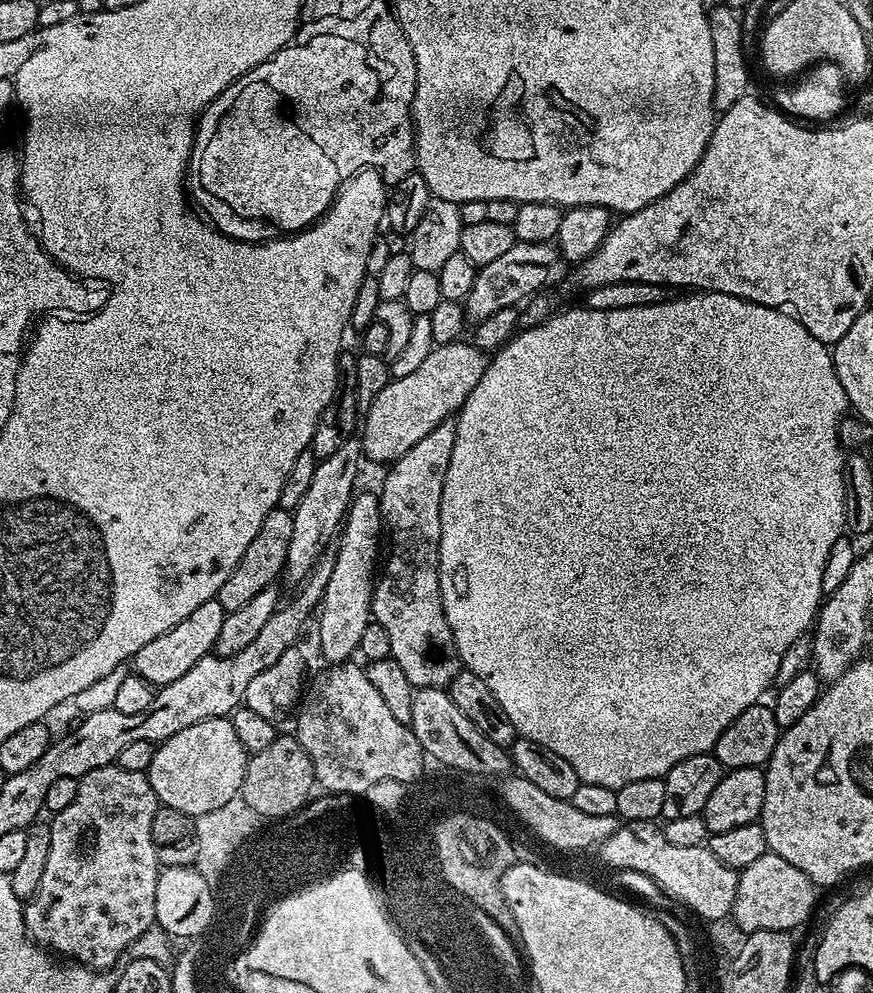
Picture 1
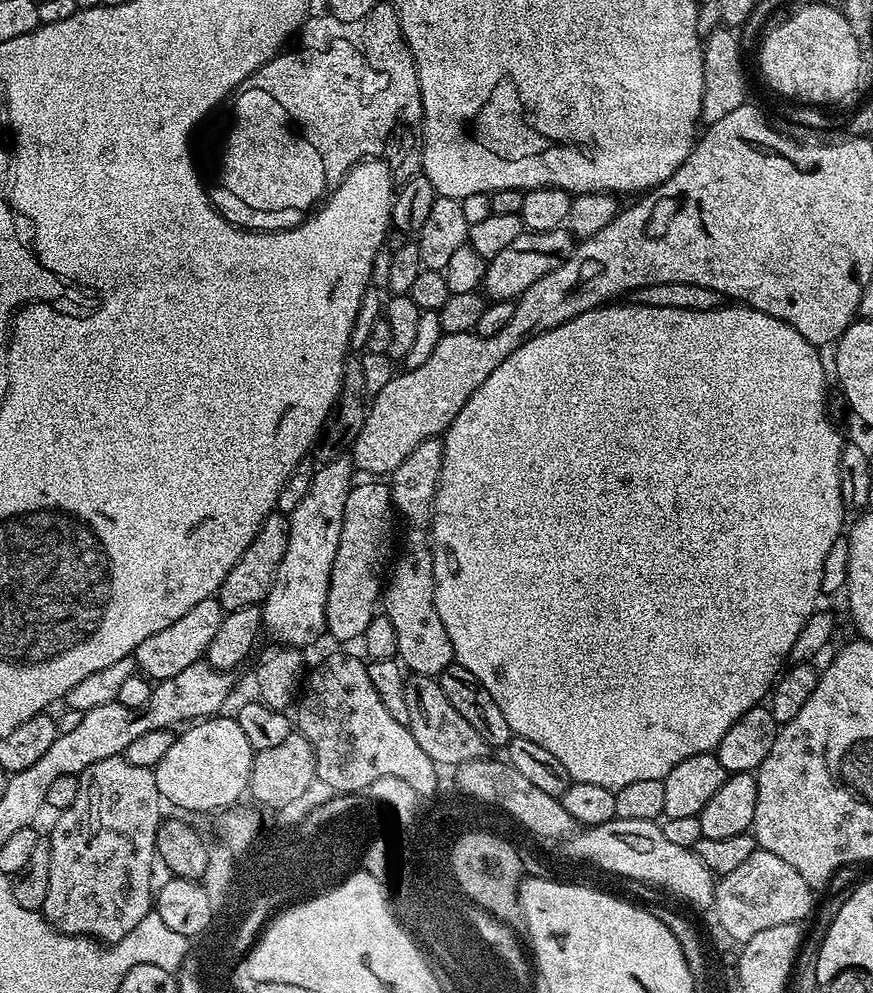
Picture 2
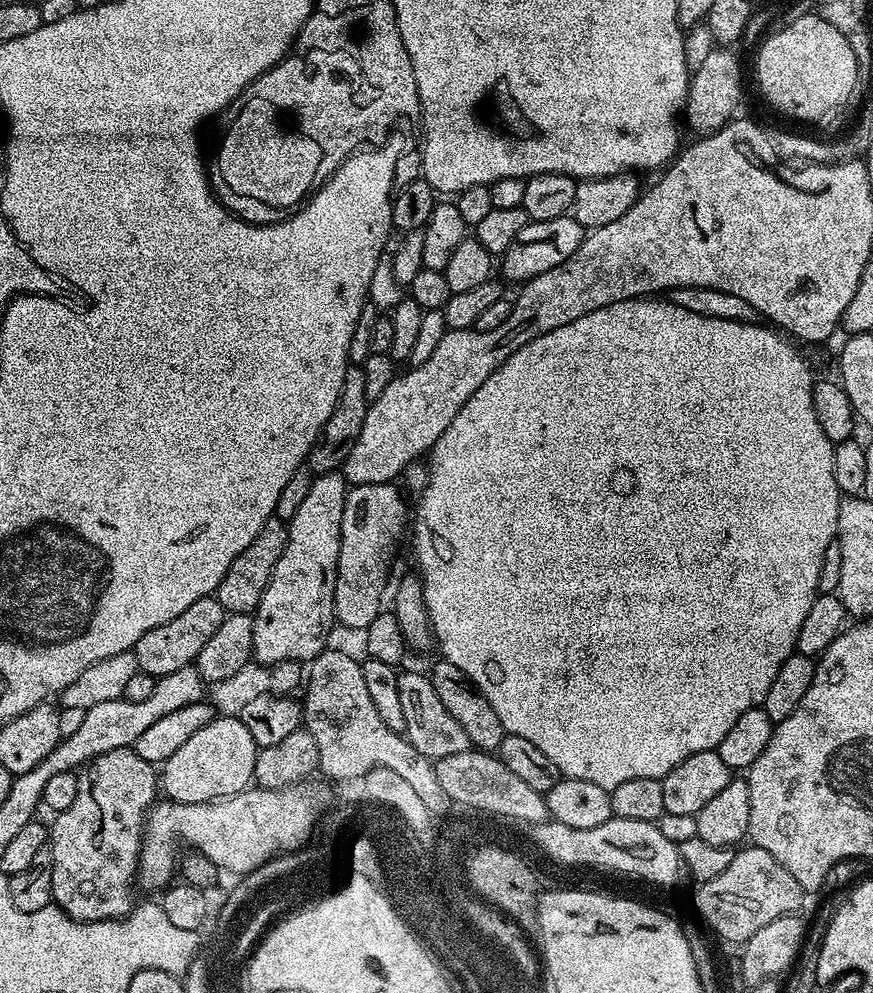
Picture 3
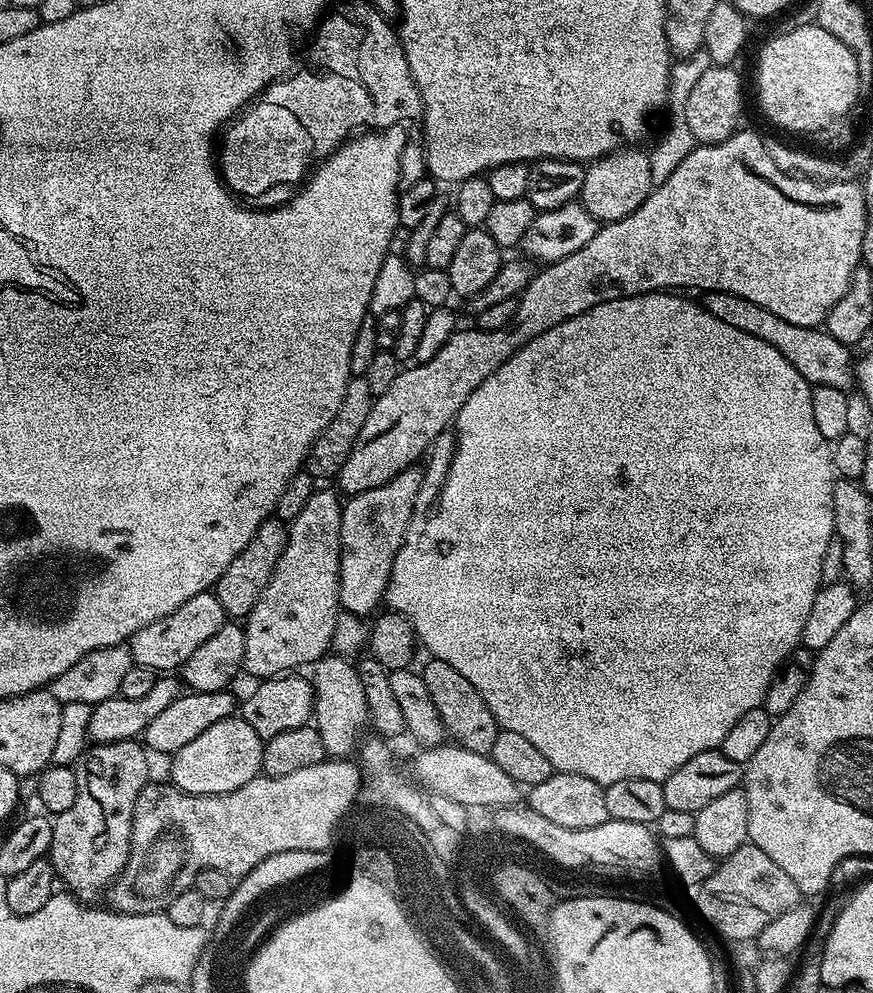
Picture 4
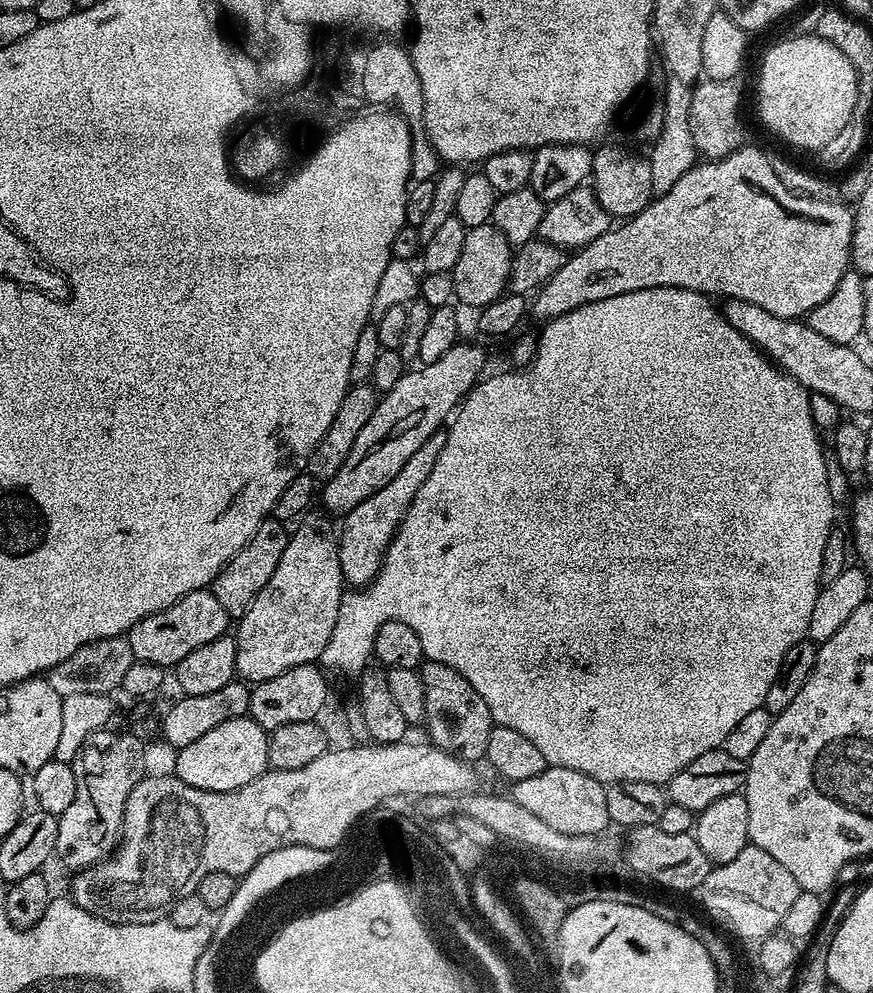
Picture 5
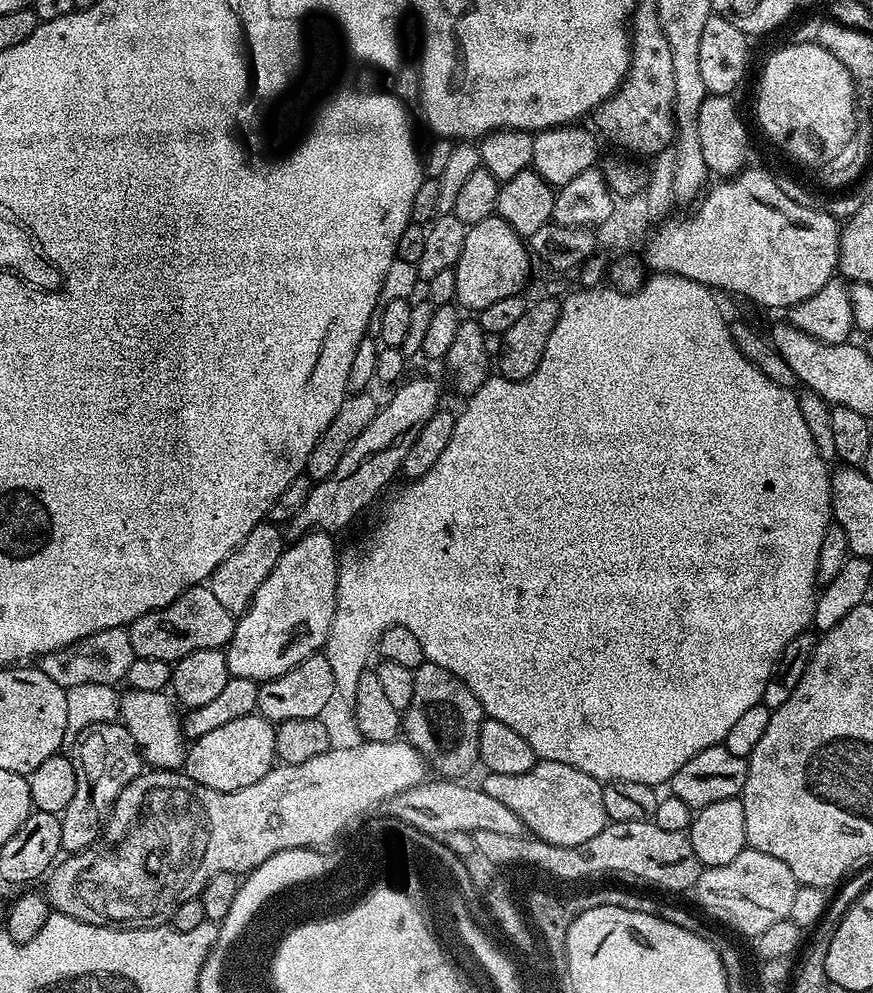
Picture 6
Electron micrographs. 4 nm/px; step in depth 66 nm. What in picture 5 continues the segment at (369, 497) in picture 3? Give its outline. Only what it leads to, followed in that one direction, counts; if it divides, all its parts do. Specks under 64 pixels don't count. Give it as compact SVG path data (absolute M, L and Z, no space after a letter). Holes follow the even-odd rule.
M444 430L430 434L430 438L418 446L414 458L410 458L410 462L406 462L406 466L402 466L402 470L398 470L398 474L394 474L394 478L390 478L382 490L378 490L378 494L370 494L366 502L358 502L354 510L343 513L344 525L339 525L338 539L345 585L359 590L371 584L380 573L386 550L400 529L400 523L404 521L418 490L422 490L426 478L430 478L430 470L434 470L434 462L438 462L438 454L442 454L442 446L446 446L447 437L448 433Z

